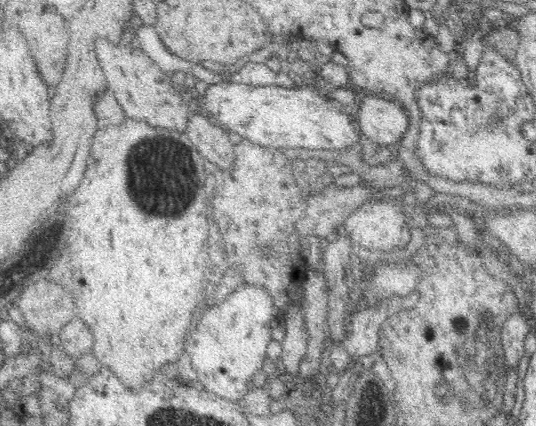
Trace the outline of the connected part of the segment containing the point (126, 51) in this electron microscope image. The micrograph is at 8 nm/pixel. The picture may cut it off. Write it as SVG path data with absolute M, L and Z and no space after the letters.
M98 37L94 42L94 52L112 95L124 107L123 111L128 117L144 119L152 127L168 127L174 131L182 131L186 127L191 108L180 97L180 90L170 85L172 82L166 74L140 47L132 46L129 42L115 45L106 38Z

